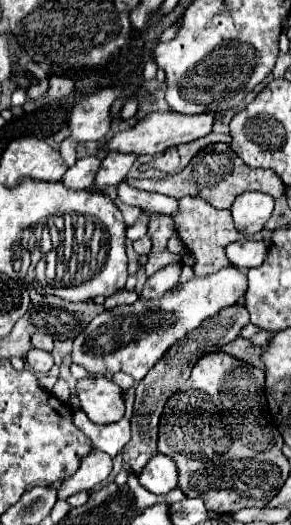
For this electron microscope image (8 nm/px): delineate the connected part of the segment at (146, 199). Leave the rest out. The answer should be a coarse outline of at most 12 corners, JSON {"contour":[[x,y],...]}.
{"contour":[[118,185],[126,205],[174,217],[178,199]]}

